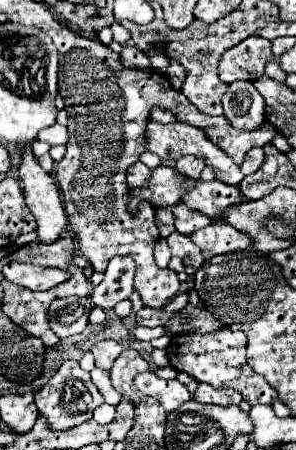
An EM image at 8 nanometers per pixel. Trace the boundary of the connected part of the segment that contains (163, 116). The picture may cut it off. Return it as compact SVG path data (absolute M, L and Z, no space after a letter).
M155 107L150 113L150 118L156 122L167 124L176 121L176 117L165 109Z

